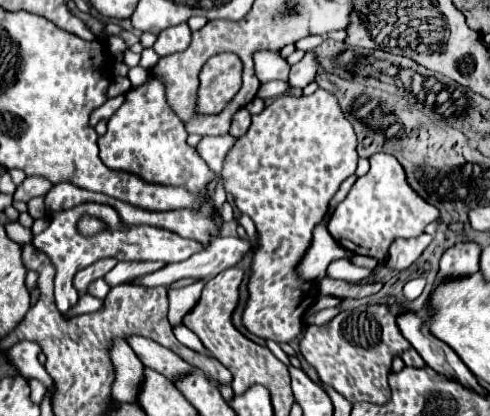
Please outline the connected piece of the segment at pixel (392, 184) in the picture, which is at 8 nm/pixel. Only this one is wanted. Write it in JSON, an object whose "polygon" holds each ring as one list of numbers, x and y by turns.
{"polygon":[[379,152,371,156,369,162,371,170,357,178,347,198,337,206,329,222,329,234,349,252,373,256,379,260,379,266,383,266,391,242,395,238,421,236,425,226,437,220,439,210,411,190,397,158]]}

